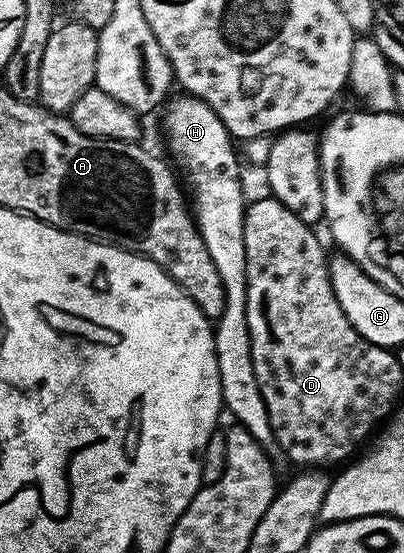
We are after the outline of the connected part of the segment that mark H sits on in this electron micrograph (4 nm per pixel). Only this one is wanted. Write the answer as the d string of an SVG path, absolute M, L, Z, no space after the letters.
M188 94L180 95L174 95L164 105L165 132L189 179L187 192L191 197L191 212L195 217L197 232L203 238L203 246L207 246L207 254L211 254L211 262L223 282L224 310L215 322L213 335L222 405L259 442L261 449L268 454L274 471L283 476L291 468L291 461L271 430L270 416L255 378L254 360L251 358L250 328L247 326L247 250L243 246L247 199L241 189L241 164L233 149L235 140L229 135L227 126L223 126L219 114L215 114L205 100Z

